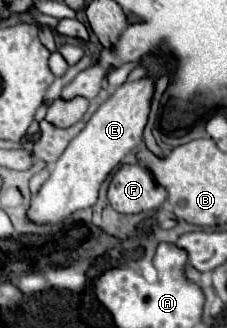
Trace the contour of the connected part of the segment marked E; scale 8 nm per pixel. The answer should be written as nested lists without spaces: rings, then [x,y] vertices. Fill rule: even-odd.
[[[142,78],[136,82],[124,82],[112,96],[96,110],[86,122],[86,128],[68,144],[64,154],[54,164],[50,178],[42,188],[32,194],[30,208],[26,212],[32,224],[58,224],[72,216],[76,210],[92,208],[98,198],[98,190],[106,176],[122,162],[122,158],[142,144],[142,130],[148,122],[150,100],[154,94],[154,80]]]

